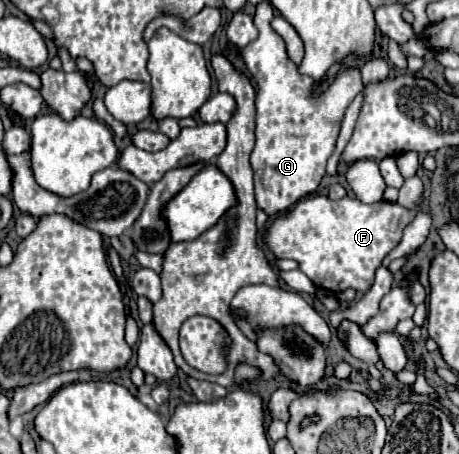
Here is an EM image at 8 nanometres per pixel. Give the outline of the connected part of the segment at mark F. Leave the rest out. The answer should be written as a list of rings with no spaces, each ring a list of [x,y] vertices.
[[[306,196],[300,198],[288,212],[280,214],[272,226],[268,226],[262,234],[266,246],[276,258],[290,258],[298,262],[298,268],[310,278],[310,282],[320,290],[330,292],[344,292],[346,288],[354,288],[358,292],[366,292],[374,284],[374,272],[380,268],[382,258],[394,250],[400,240],[404,228],[420,214],[424,208],[424,198],[408,210],[400,206],[398,202],[386,202],[380,200],[376,204],[364,204],[358,198],[342,198],[342,200],[330,200],[328,196]]]

